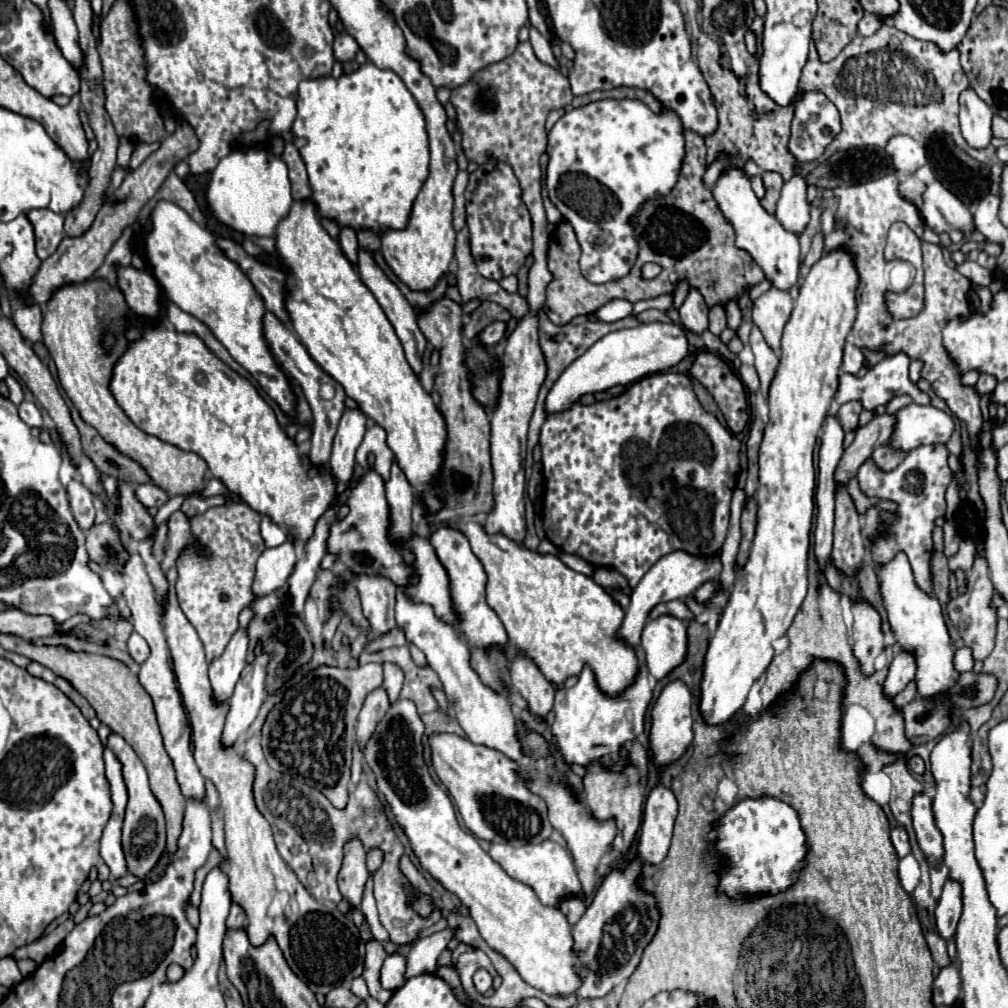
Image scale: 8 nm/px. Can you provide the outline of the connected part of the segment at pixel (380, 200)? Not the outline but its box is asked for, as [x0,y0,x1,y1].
[291,63,429,233]

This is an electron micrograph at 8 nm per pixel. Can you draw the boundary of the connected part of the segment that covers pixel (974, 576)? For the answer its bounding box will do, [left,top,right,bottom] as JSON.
[947,557,997,661]

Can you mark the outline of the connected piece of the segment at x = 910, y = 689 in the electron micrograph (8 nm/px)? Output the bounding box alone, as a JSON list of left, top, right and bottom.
[893,681,915,711]

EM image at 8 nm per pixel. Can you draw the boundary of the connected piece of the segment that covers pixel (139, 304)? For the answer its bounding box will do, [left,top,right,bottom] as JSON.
[117,265,161,317]

